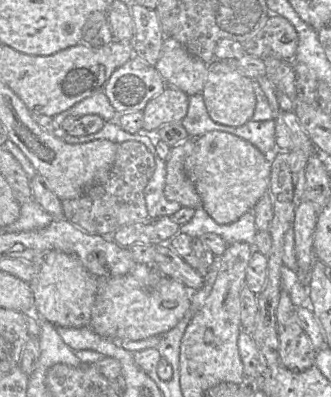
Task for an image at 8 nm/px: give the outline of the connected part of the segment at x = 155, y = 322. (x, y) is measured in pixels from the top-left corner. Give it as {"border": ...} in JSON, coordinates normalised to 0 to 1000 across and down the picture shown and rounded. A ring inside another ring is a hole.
{"border":[[[420,665],[387,690],[332,703],[296,738],[275,781],[272,829],[341,859],[429,856],[492,844],[553,801],[580,733],[544,708]]]}

